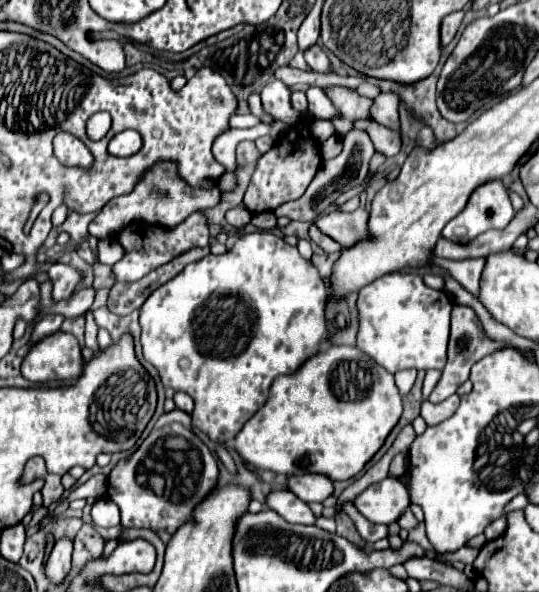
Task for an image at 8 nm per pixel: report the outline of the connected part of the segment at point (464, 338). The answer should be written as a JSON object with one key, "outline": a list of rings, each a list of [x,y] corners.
{"outline":[[[454,304],[452,308],[452,330],[450,330],[450,344],[448,344],[448,364],[446,368],[442,370],[442,378],[438,380],[436,388],[432,390],[430,394],[430,402],[438,404],[442,400],[446,400],[448,396],[452,396],[458,386],[462,382],[468,380],[468,374],[470,374],[470,368],[472,364],[476,364],[480,358],[484,358],[486,354],[492,354],[496,352],[498,348],[504,348],[506,344],[504,342],[494,342],[490,340],[484,330],[482,330],[482,324],[476,316],[476,312],[470,308],[470,306],[462,306],[462,304]]]}

